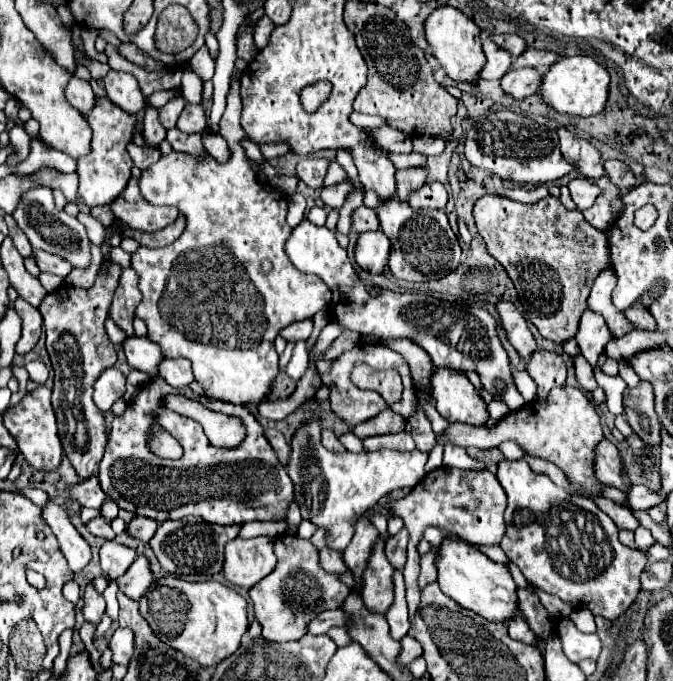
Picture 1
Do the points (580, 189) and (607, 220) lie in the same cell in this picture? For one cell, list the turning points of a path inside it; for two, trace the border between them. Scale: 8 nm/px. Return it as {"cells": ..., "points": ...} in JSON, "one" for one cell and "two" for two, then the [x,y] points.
{"cells":"two","points":[[583,213],[585,210],[591,208],[593,204],[595,204],[597,196],[600,196],[602,193]]}

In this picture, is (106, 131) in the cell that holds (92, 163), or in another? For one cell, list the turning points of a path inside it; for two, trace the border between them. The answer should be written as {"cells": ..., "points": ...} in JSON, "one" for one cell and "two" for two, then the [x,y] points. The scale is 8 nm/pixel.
{"cells":"one","points":[[100,150]]}

